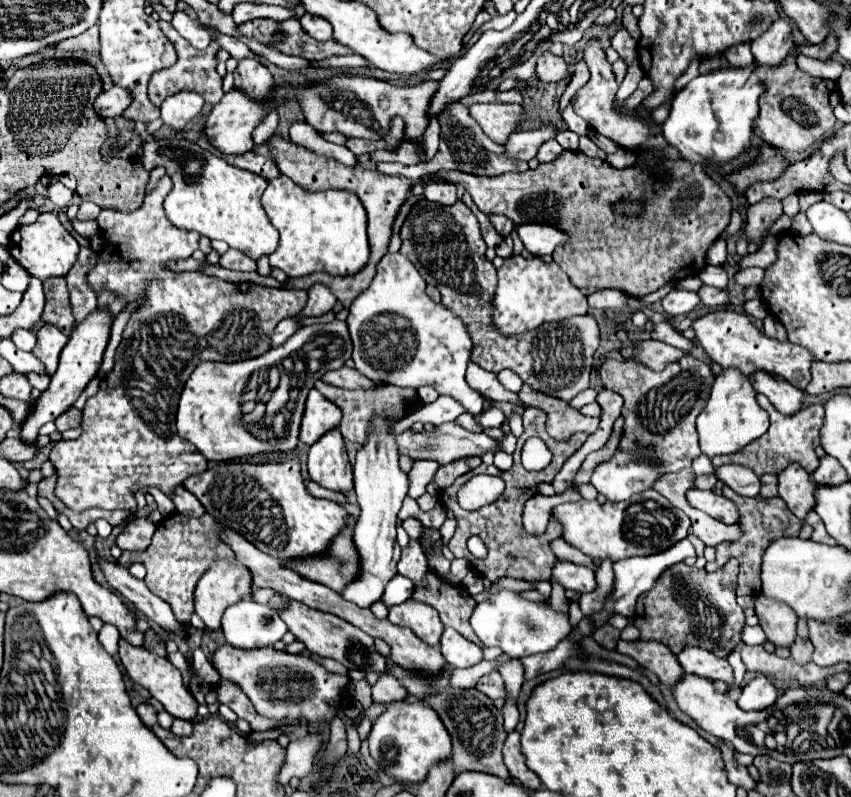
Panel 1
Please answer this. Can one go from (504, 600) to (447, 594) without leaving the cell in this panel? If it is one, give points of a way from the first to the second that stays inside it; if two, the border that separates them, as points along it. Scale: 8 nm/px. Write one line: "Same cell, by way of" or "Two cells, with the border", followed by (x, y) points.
Two cells, with the border (477, 604), (470, 618), (470, 624), (476, 636), (482, 641), (483, 647)

